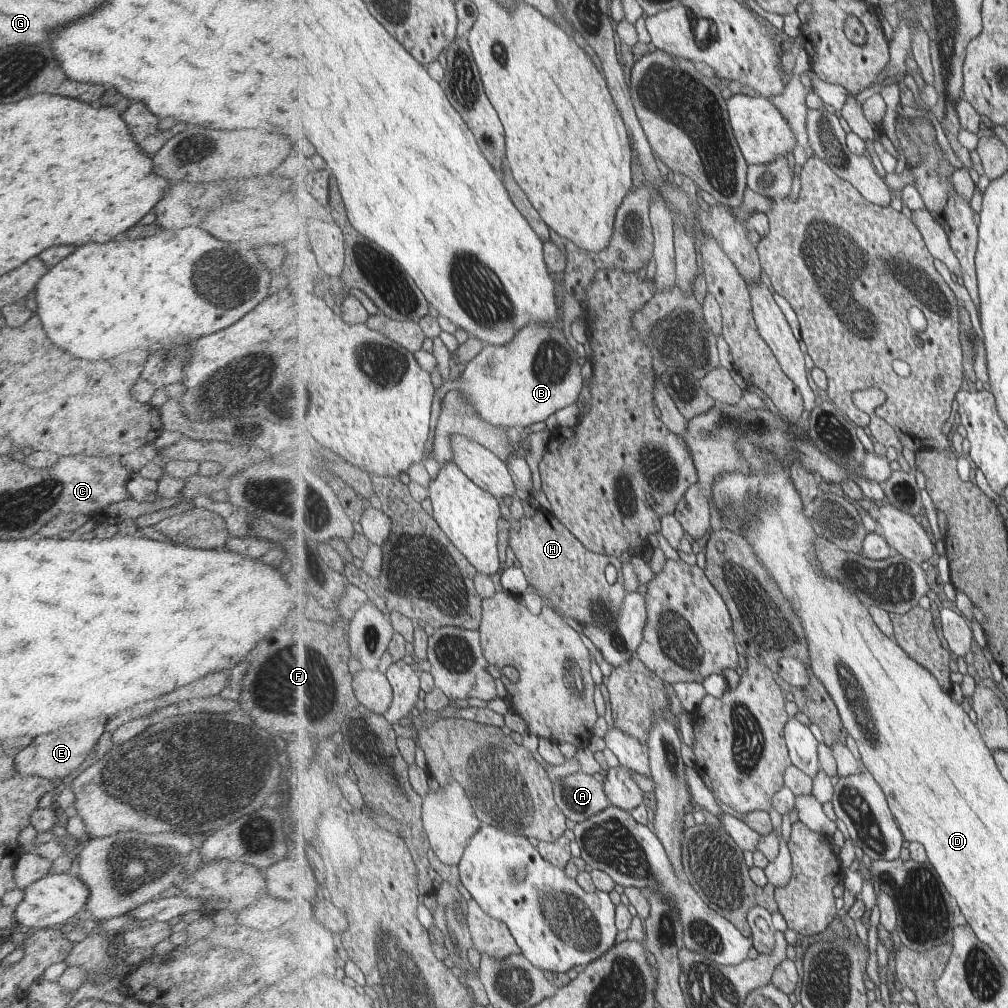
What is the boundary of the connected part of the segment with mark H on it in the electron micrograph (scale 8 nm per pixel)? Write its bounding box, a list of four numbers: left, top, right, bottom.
[509,507,627,630]

